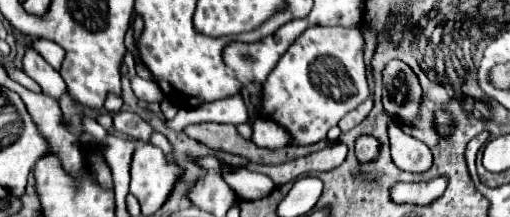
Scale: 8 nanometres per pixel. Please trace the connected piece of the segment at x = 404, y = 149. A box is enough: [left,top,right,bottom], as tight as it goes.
[389,124,433,174]

